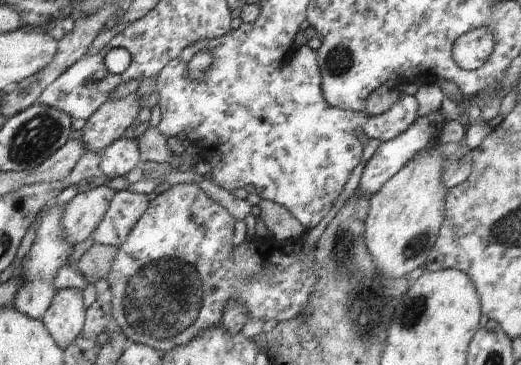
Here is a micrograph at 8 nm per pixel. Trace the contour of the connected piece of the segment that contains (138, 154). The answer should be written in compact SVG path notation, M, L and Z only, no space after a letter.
M120 139L101 155L100 168L108 178L127 177L142 162L142 151L136 139Z

